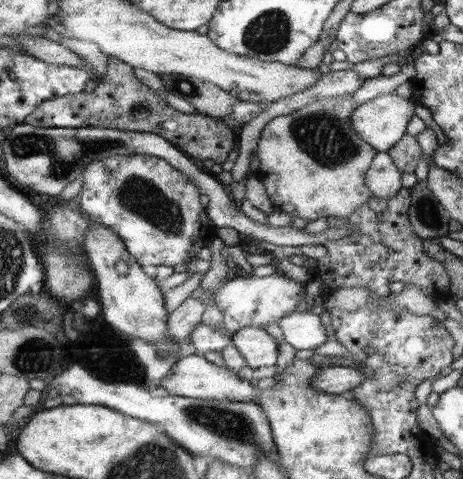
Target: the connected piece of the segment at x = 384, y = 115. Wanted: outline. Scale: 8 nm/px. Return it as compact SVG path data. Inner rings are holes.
M396 92L376 97L355 108L352 127L377 152L390 150L407 134L415 105L412 99Z

